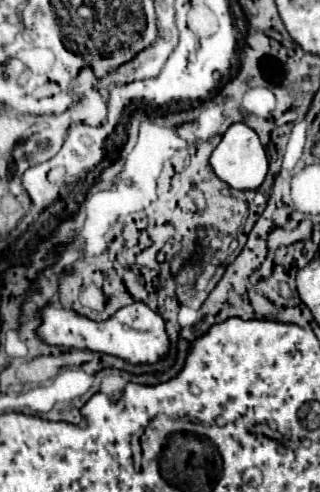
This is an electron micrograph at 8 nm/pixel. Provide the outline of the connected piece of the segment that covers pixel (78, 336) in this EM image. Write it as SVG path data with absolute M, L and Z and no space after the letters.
M50 302L40 310L40 320L42 322L36 328L36 334L48 346L96 350L96 352L120 356L132 364L158 362L169 351L169 339L164 330L162 316L154 310L150 310L144 302L134 302L130 306L120 308L114 314L114 324L109 324L110 319L105 323L94 323L70 308L58 308L56 302Z

